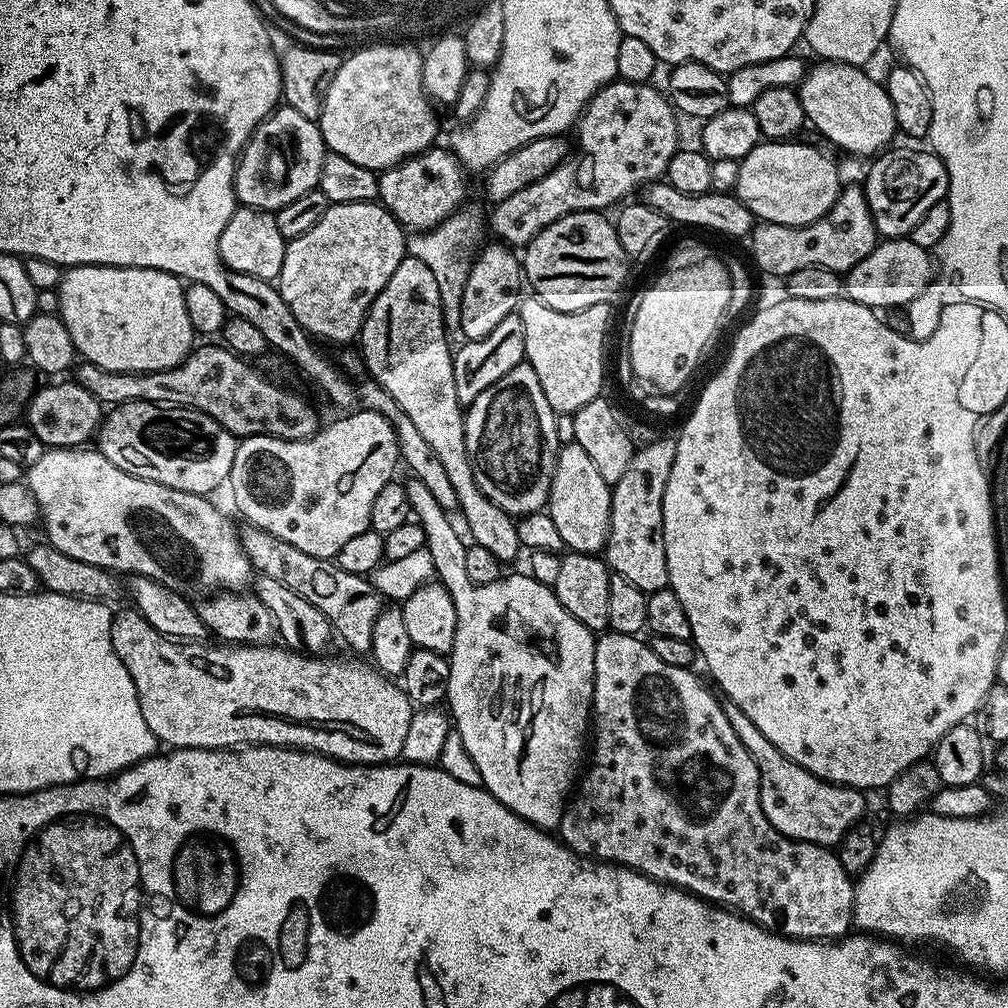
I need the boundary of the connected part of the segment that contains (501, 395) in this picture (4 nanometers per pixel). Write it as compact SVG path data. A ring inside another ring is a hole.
M528 363L514 366L494 386L482 390L464 414L466 450L478 490L502 506L509 516L519 518L541 511L547 505L556 459L562 445L555 430L557 413L542 394L542 382Z

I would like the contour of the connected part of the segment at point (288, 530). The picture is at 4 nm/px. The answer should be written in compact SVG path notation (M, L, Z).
M364 408L349 411L347 414L340 414L337 420L332 420L323 425L320 431L315 432L310 438L305 440L283 440L282 438L270 438L269 436L246 436L237 443L236 453L234 454L234 466L228 475L227 487L232 488L232 500L236 503L236 508L245 517L247 523L254 524L256 527L266 530L270 534L274 534L274 538L278 538L282 542L290 542L290 546L298 546L298 550L310 554L314 558L322 558L323 560L332 560L338 554L338 550L342 550L342 546L346 546L346 542L350 542L350 538L356 537L358 534L369 531L370 528L370 506L374 506L374 498L378 498L378 494L382 491L382 486L389 484L397 475L396 464L401 463L400 447L398 446L398 438L394 426L385 416L378 414L374 410Z

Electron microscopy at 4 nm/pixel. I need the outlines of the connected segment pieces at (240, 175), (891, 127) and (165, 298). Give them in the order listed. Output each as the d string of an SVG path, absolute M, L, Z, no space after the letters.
M287 106L277 107L255 130L252 137L244 143L244 151L236 161L236 177L233 186L236 187L236 199L245 208L257 208L263 212L275 214L286 202L294 202L310 190L320 187L322 162L326 155L324 139L320 133L317 121L298 114L298 110Z
M820 60L805 71L798 85L798 95L805 121L811 127L813 124L834 147L872 158L893 143L891 140L898 136L898 129L887 87L864 71L855 64Z
M74 266L63 269L60 277L58 315L87 363L111 372L170 370L194 347L184 290L179 276L153 268Z

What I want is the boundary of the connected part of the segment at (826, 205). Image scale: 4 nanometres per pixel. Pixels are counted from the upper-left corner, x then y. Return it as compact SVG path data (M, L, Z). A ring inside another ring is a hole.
M761 142L740 160L734 195L752 211L757 221L801 228L810 222L818 222L818 218L825 216L839 198L842 187L839 166L822 149L796 143L800 142Z

